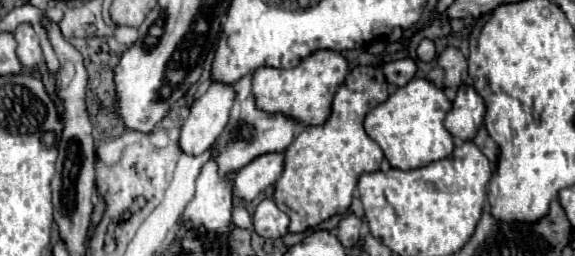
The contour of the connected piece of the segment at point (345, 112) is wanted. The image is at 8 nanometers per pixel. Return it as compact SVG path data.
M354 67L338 87L330 119L320 127L302 127L284 151L284 169L276 181L274 201L290 213L290 231L302 233L332 215L346 215L356 181L362 173L378 171L384 153L364 131L364 117L388 99L388 81L380 67Z

